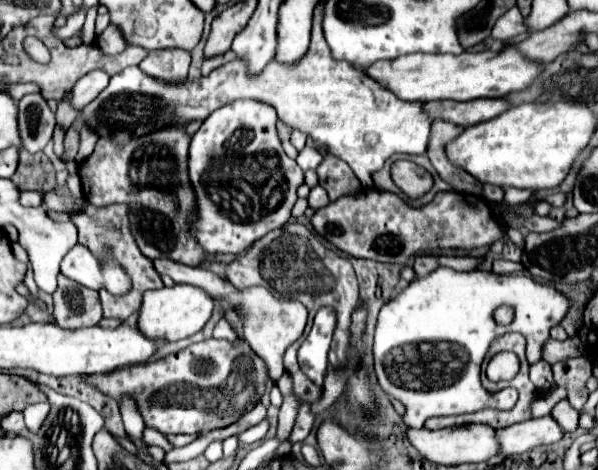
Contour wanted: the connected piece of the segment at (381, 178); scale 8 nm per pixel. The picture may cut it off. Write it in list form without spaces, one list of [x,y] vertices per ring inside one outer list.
[[[389,158],[389,160],[385,162],[385,166],[383,166],[379,172],[373,172],[373,180],[375,180],[375,186],[381,188],[381,190],[393,192],[393,194],[401,194],[399,188],[393,184],[391,174],[389,174],[389,168],[391,168],[391,162],[393,162],[393,160],[395,160],[395,158]]]

